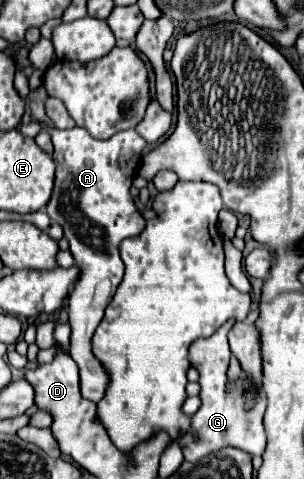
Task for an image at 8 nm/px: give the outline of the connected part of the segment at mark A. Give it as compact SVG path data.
M79 126L71 130L47 128L47 132L55 146L53 160L57 166L47 214L63 226L71 254L81 266L79 282L69 296L69 326L73 330L69 352L79 366L83 398L99 402L109 384L109 372L105 372L105 366L93 356L91 338L107 304L121 284L123 260L119 256L119 244L125 238L139 236L145 228L145 218L137 210L129 192L133 178L137 176L145 140L135 130L117 132L109 140L97 140Z

